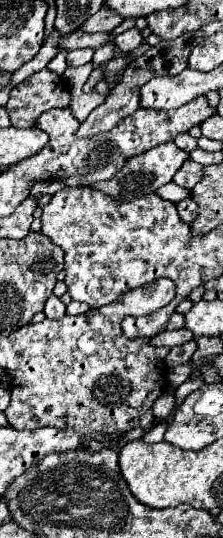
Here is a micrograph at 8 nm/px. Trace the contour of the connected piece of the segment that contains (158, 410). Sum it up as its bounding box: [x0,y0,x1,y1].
[152,394,175,418]

